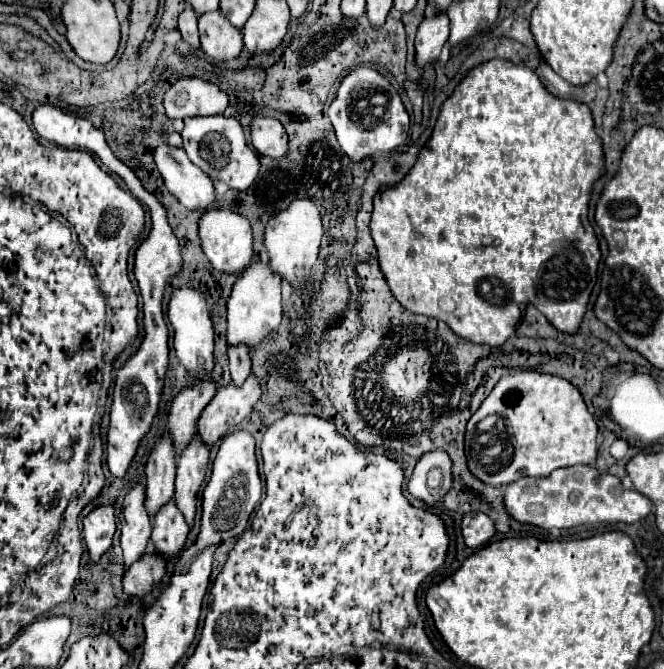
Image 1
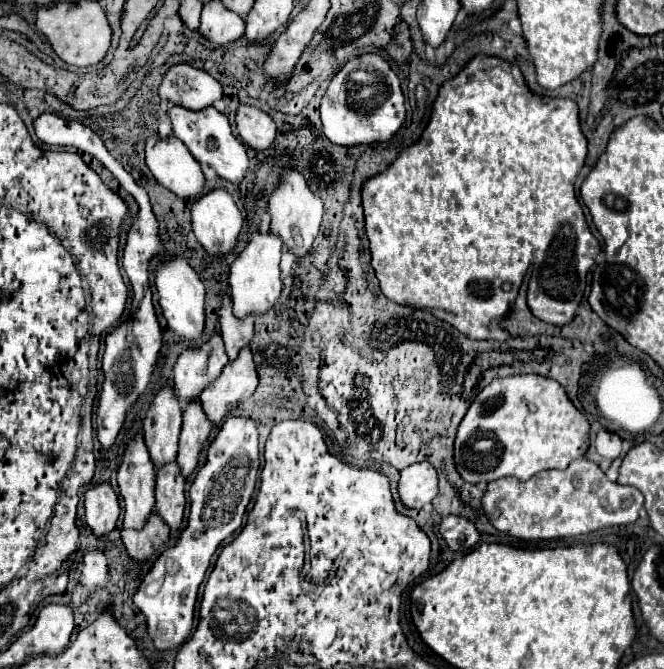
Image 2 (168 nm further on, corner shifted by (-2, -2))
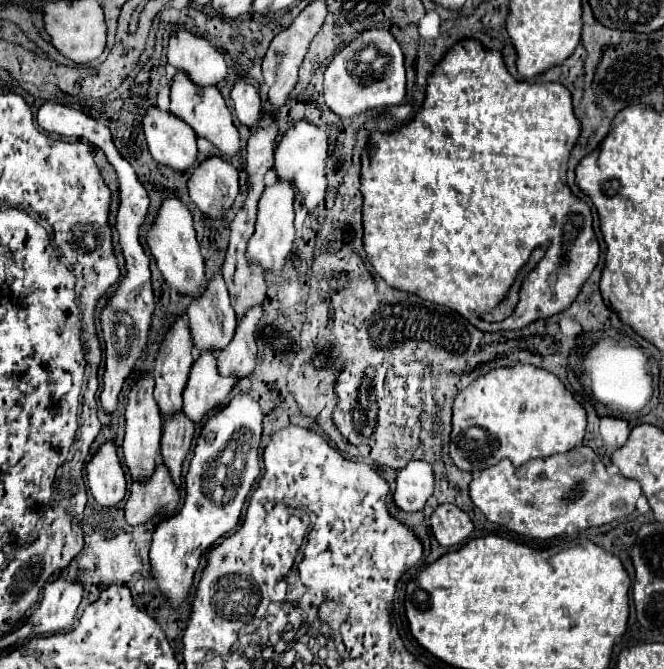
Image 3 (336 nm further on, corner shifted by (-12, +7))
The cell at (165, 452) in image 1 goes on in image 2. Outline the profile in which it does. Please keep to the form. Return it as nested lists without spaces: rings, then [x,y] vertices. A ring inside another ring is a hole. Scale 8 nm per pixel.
[[[163,386],[149,404],[147,416],[143,420],[145,442],[155,466],[175,460],[181,414],[181,402],[173,386]]]

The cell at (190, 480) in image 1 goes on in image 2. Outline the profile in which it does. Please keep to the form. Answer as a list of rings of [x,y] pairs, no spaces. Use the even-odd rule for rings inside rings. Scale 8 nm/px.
[[[189,400],[183,408],[183,426],[181,426],[179,454],[177,454],[177,462],[185,476],[189,476],[197,468],[197,458],[209,438],[209,430],[211,422],[203,412],[201,402]]]

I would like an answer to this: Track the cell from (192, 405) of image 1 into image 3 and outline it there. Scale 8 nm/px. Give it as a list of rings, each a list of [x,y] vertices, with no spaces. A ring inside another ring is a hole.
[[[219,273],[213,275],[213,279],[207,285],[207,291],[189,305],[187,317],[189,317],[189,329],[191,329],[191,337],[197,353],[205,353],[205,351],[215,353],[225,349],[225,345],[229,345],[229,339],[233,339],[233,333],[237,329],[237,317],[229,303],[229,293],[223,283],[223,277]]]

